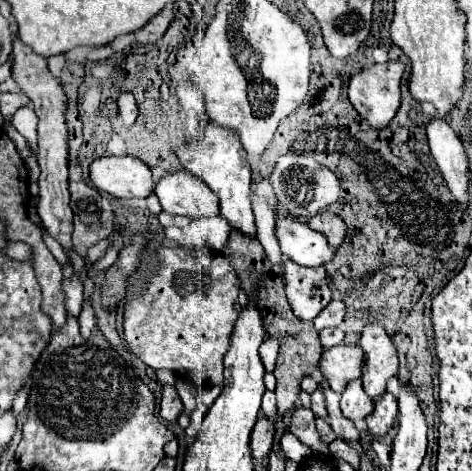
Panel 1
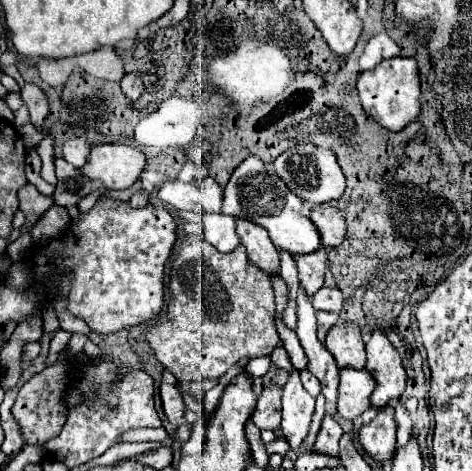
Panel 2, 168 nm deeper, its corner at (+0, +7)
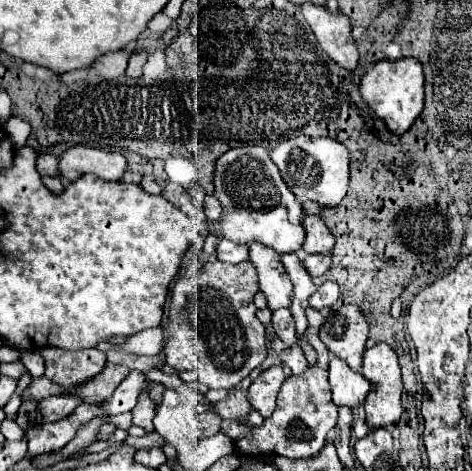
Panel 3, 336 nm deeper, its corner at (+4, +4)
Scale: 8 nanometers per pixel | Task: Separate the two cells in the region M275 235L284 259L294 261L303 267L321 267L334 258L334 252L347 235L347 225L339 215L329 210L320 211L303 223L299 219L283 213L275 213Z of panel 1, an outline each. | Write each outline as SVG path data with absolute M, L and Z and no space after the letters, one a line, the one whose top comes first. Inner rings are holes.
M327 209L311 217L307 224L313 231L318 231L326 236L332 250L338 249L346 239L347 225L345 221Z
M275 213L275 235L284 259L303 267L325 266L334 258L335 250L323 233L313 231L306 222L289 214Z

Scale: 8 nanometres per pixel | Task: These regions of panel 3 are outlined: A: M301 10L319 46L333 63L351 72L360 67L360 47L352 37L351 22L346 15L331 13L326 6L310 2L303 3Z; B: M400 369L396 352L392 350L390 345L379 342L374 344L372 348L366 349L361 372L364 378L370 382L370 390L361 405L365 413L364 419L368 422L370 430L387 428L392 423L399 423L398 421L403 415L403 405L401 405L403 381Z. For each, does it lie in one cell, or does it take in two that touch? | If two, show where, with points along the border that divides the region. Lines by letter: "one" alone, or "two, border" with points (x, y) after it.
A: one
B: one

